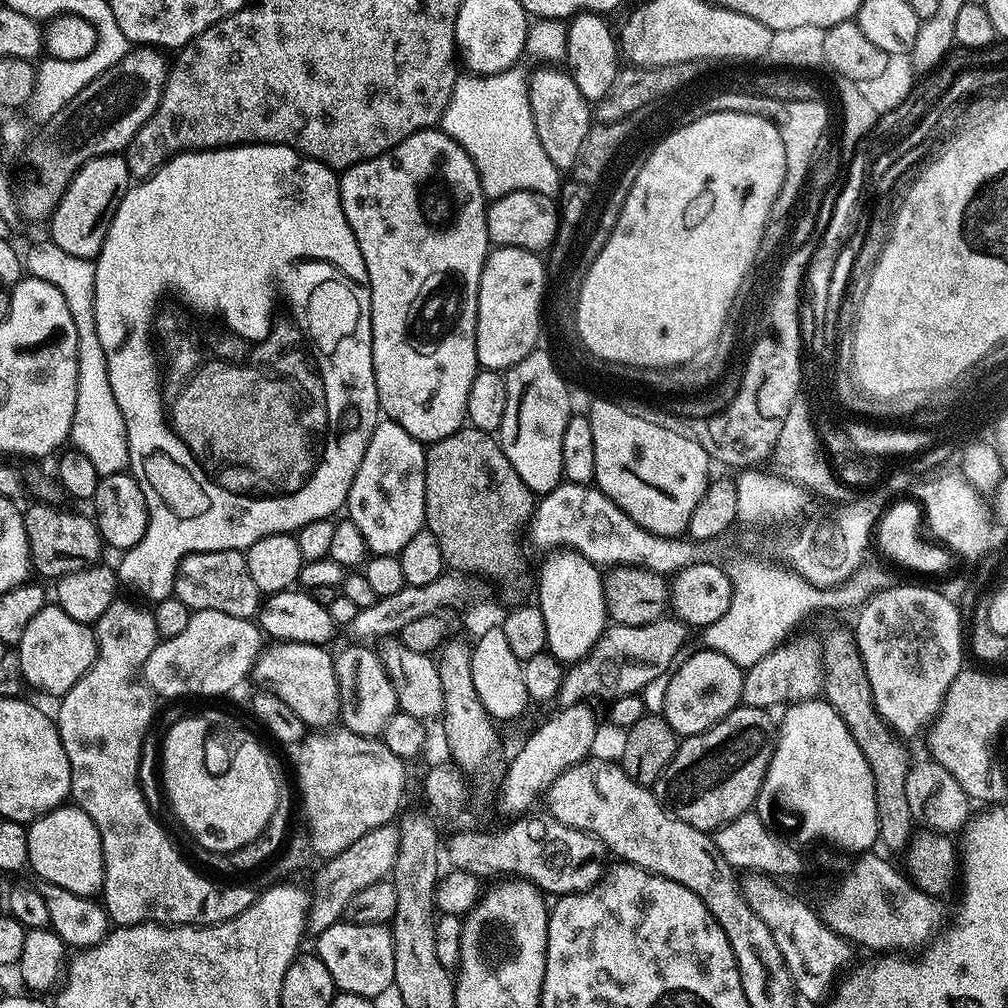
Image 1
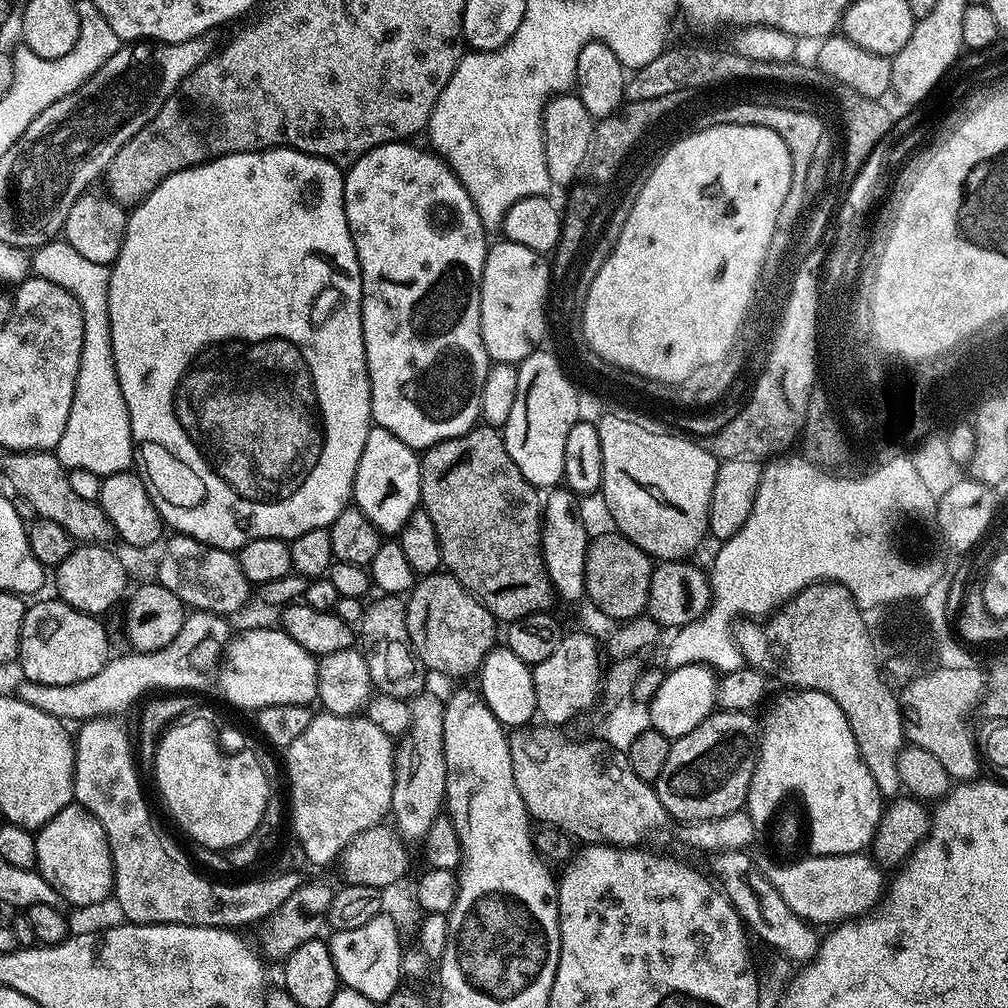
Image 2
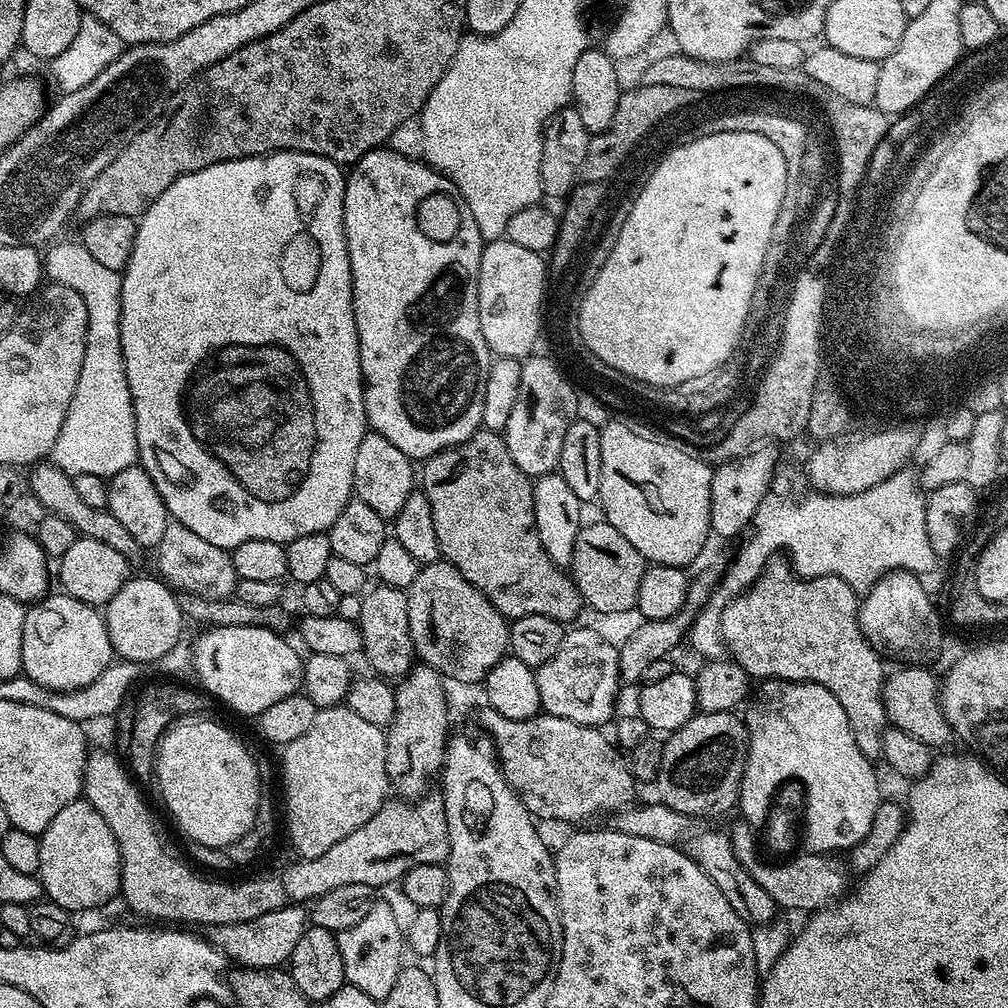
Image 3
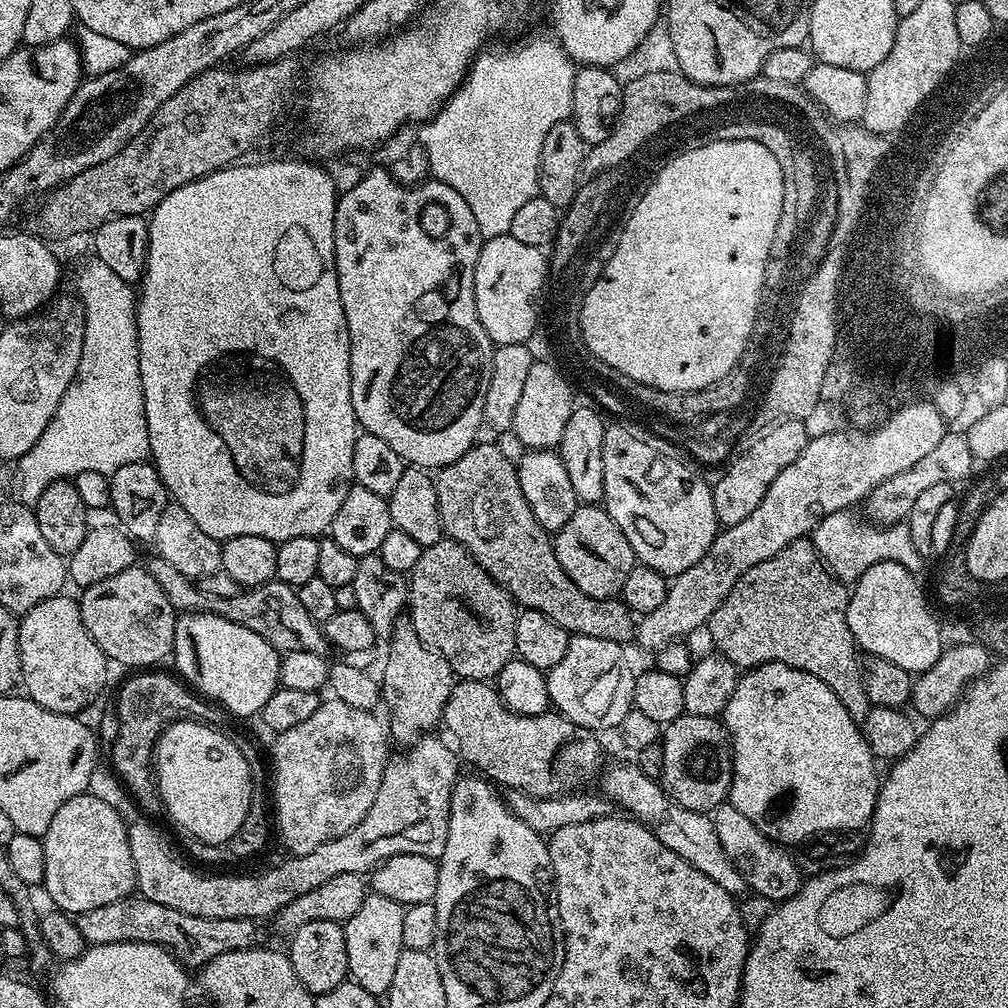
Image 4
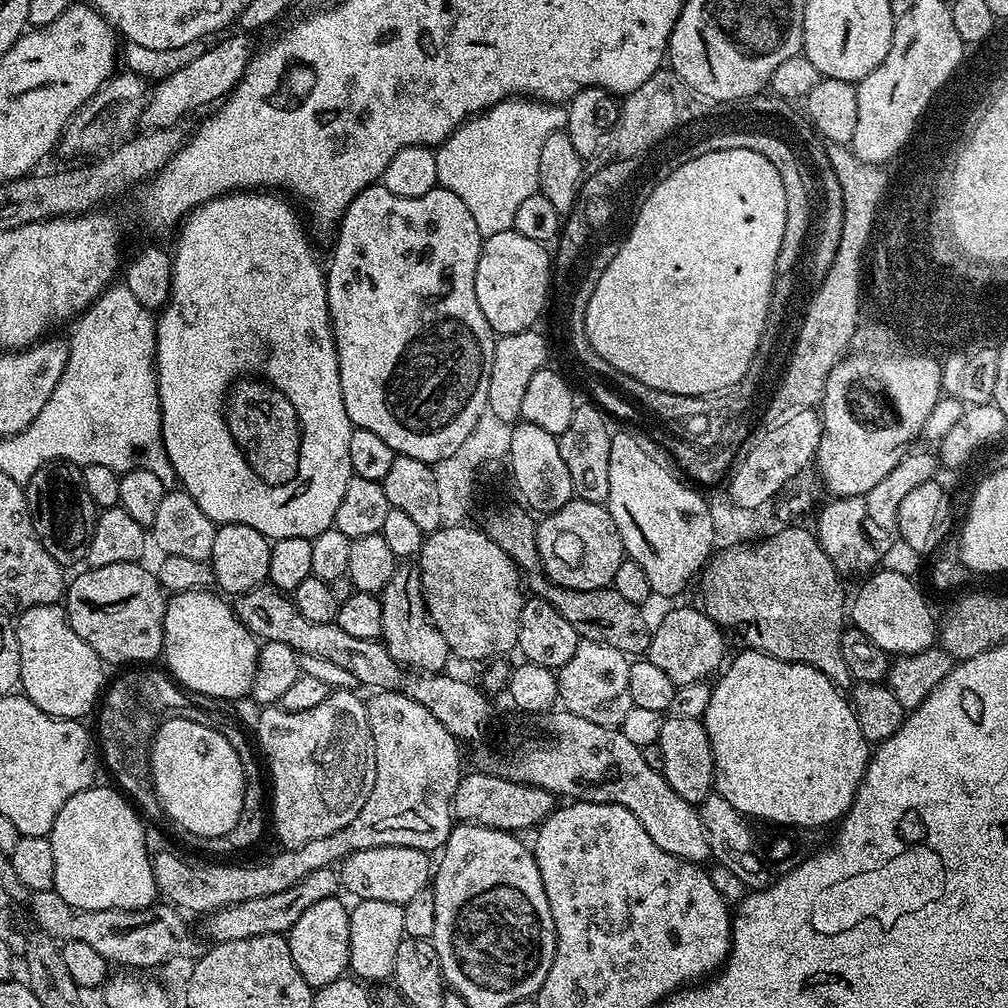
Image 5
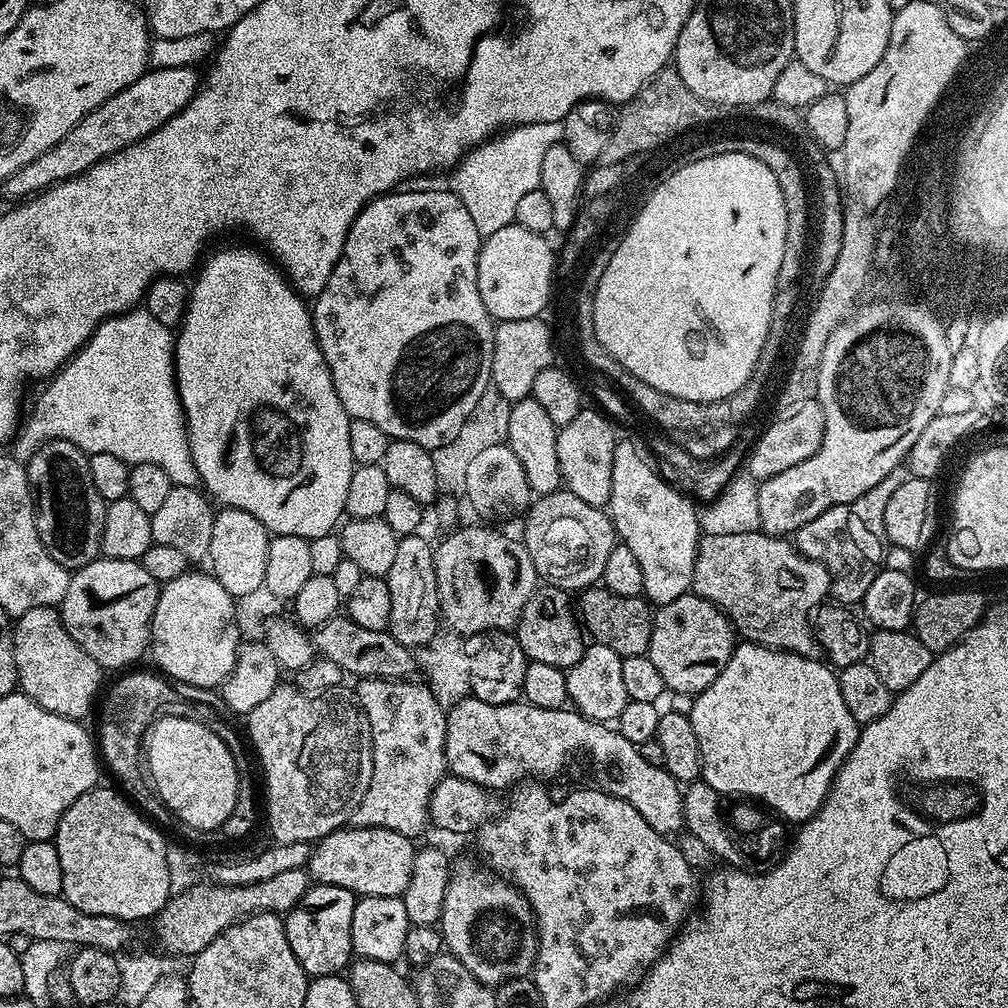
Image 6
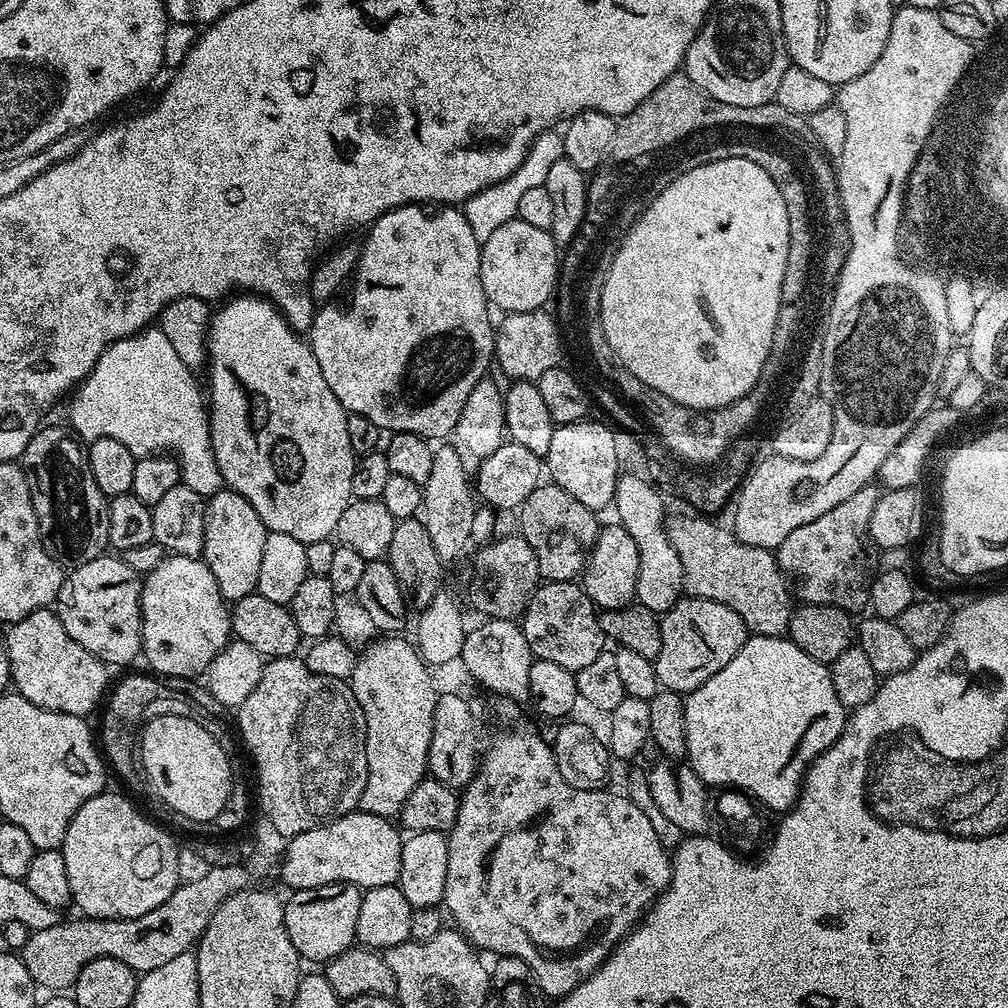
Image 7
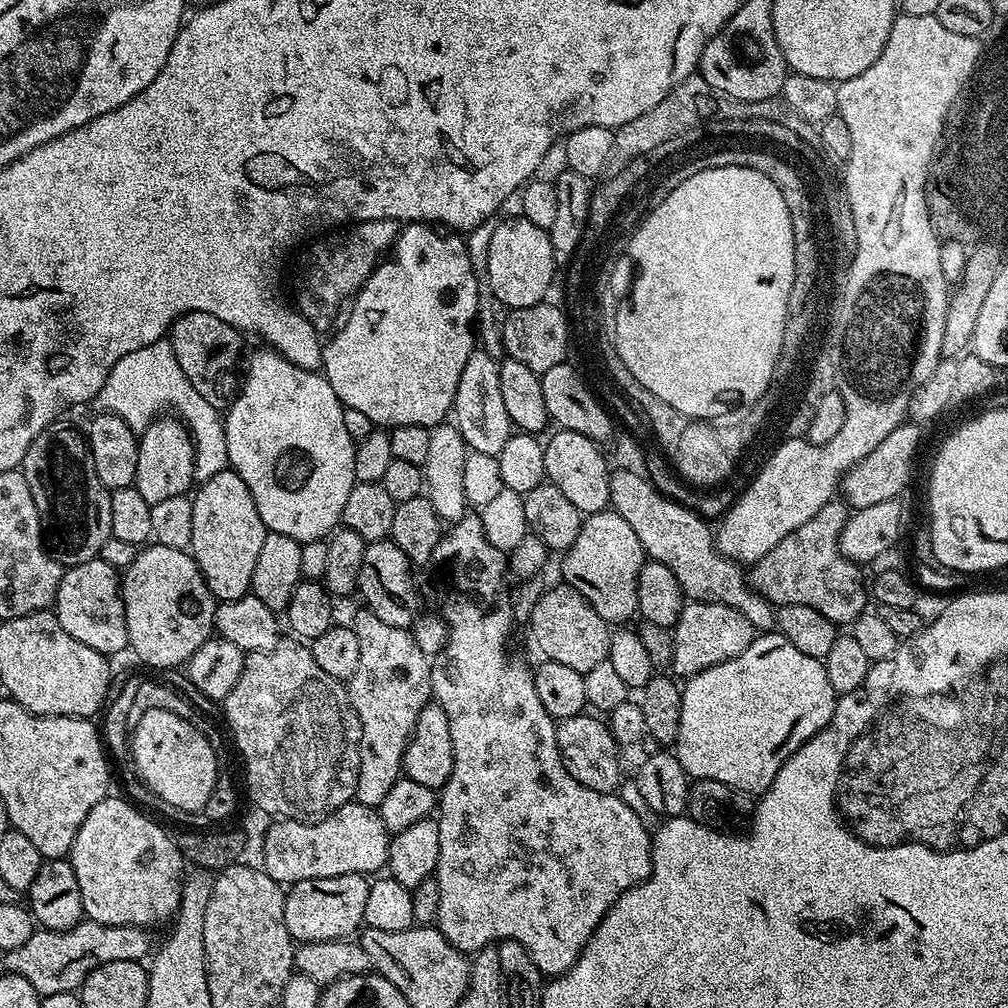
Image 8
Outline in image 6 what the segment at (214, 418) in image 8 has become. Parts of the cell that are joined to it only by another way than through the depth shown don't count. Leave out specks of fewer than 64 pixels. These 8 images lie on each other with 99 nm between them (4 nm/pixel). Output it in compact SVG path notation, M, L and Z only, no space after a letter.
M137 306L131 312L123 312L121 316L109 316L102 321L94 330L94 334L78 349L76 355L43 385L44 393L36 400L36 405L32 408L32 413L27 413L26 419L19 425L14 437L15 455L20 458L27 458L36 453L40 445L48 440L65 440L74 446L78 446L82 451L89 454L114 454L114 458L122 458L122 462L127 464L149 464L158 466L158 470L166 473L166 478L170 478L172 485L178 488L200 488L200 475L194 466L194 458L190 454L188 445L188 426L184 419L184 411L180 405L180 395L176 389L176 366L174 363L174 332L167 328L154 314L150 314L148 309Z

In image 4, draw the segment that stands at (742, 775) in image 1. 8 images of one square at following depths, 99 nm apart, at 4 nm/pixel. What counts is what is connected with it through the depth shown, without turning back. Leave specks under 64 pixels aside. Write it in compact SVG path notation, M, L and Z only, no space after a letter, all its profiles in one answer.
M685 714L674 718L674 722L663 725L662 743L662 774L659 779L669 798L686 810L705 814L710 814L718 805L727 801L732 785L732 742L728 731L717 717L694 717Z

